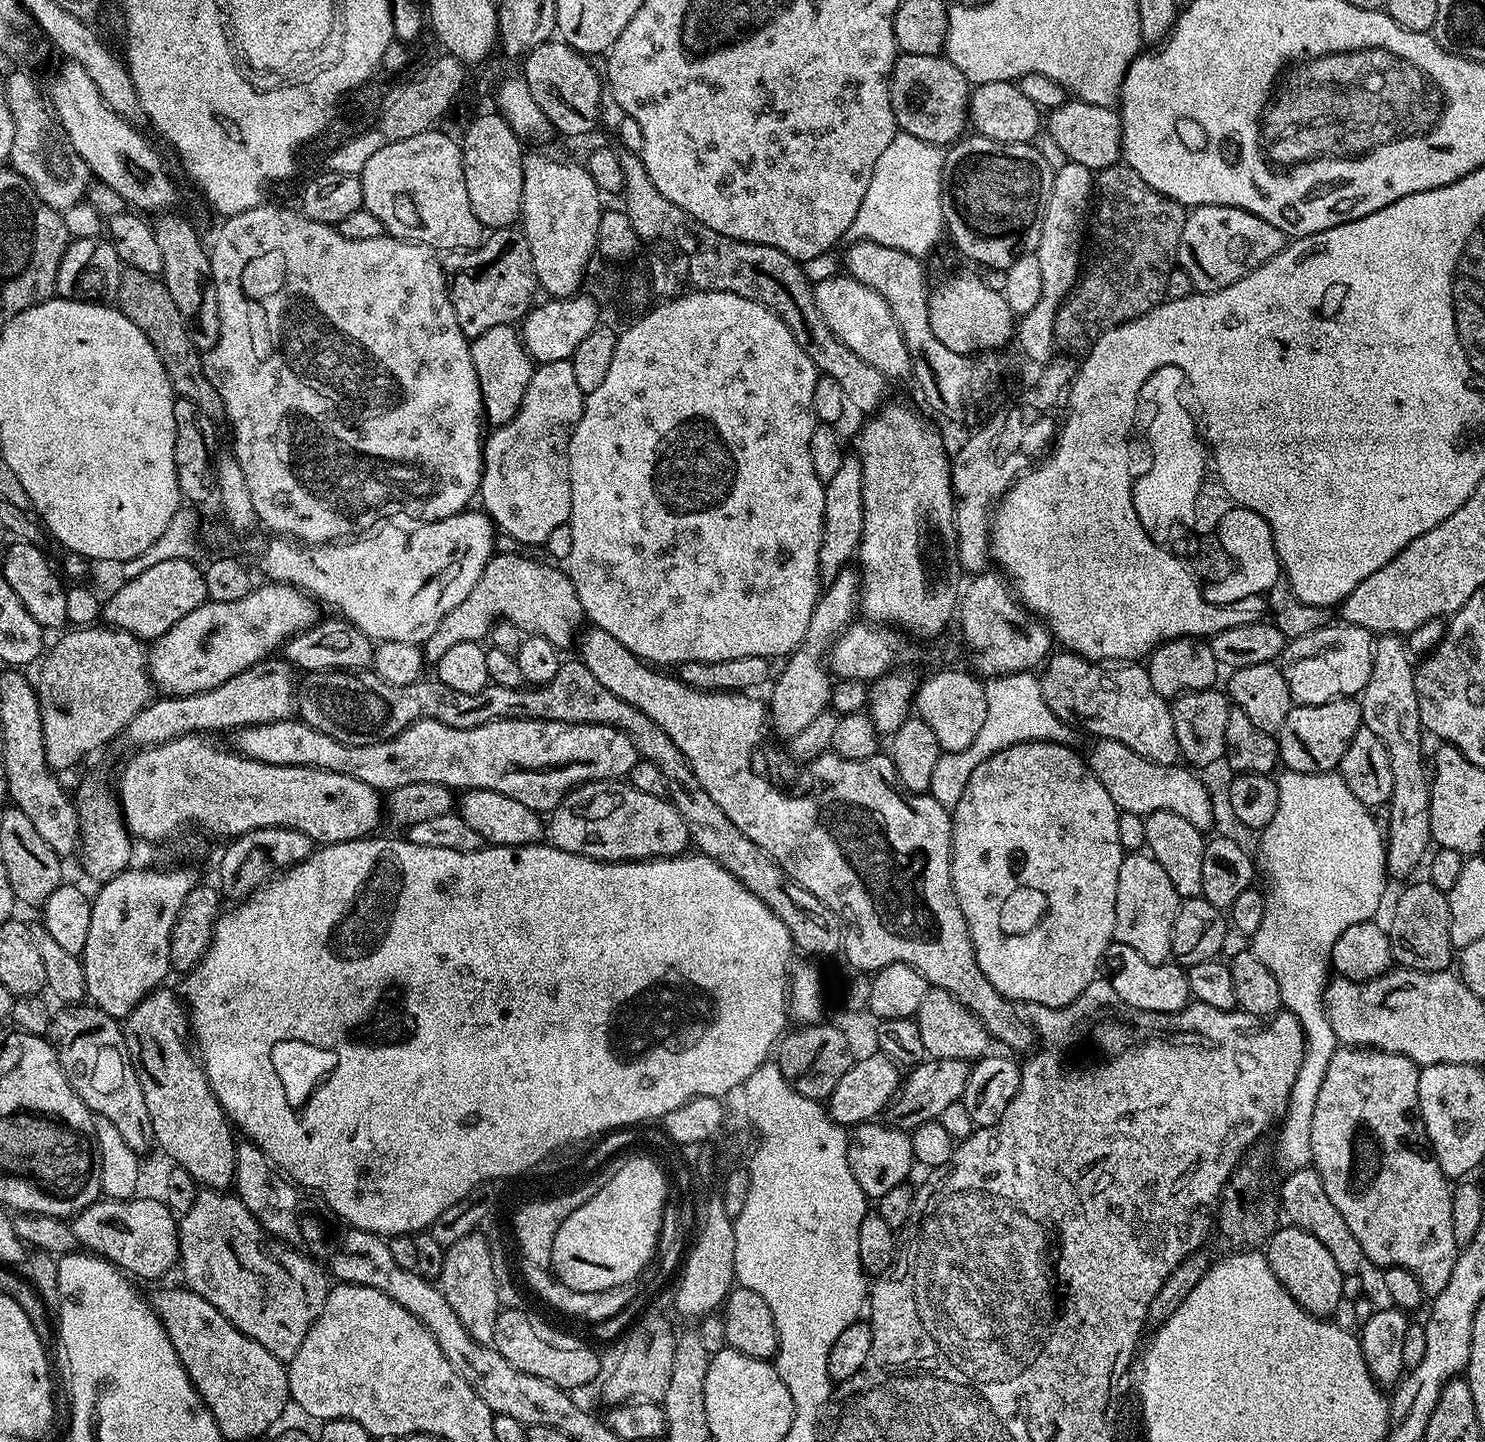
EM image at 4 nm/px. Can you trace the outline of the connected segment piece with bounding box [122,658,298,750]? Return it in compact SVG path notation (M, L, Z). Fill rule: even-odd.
M269 658L242 670L242 674L234 674L234 678L222 682L222 686L214 686L214 690L189 696L161 695L130 720L123 730L122 740L129 744L129 749L139 750L165 744L179 736L213 734L226 728L239 730L289 719L298 704L294 688L292 692L292 675L291 664L280 658Z

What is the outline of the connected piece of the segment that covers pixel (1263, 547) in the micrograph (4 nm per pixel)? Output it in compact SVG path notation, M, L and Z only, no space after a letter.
M1232 512L1231 516L1224 520L1221 536L1226 548L1238 560L1238 572L1236 572L1234 578L1228 578L1226 582L1208 590L1208 596L1212 598L1212 604L1232 606L1247 601L1248 592L1259 592L1261 596L1268 593L1267 591L1275 586L1282 574L1276 556L1276 548L1273 545L1273 532L1270 528L1266 528L1266 524L1250 512Z

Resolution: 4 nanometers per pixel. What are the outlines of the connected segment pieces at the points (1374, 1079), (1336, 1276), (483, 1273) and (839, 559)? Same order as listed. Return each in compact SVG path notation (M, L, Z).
M1337 1047L1322 1078L1318 1100L1314 1102L1310 1164L1322 1180L1326 1198L1334 1202L1346 1226L1350 1226L1350 1234L1358 1238L1365 1261L1369 1265L1377 1264L1380 1270L1410 1270L1418 1278L1425 1297L1431 1298L1446 1290L1450 1274L1454 1274L1458 1246L1454 1242L1453 1185L1431 1151L1416 1145L1422 1140L1418 1123L1419 1077L1420 1068L1405 1056L1379 1052L1376 1048Z
M1291 1226L1277 1227L1266 1241L1266 1255L1270 1270L1278 1278L1284 1290L1312 1316L1331 1317L1332 1311L1342 1304L1343 1280L1345 1274L1338 1270L1330 1250L1314 1238L1314 1234L1306 1234L1306 1230Z
M481 1234L461 1238L444 1250L442 1270L438 1277L438 1287L443 1292L446 1302L458 1314L458 1322L466 1326L468 1336L479 1344L492 1344L494 1322L502 1311L499 1300L501 1285L496 1282L496 1264L492 1261L492 1248Z
M845 455L842 466L834 473L834 478L826 481L824 486L824 529L822 530L822 546L818 550L818 566L821 581L833 580L840 569L849 563L848 560L857 555L862 538L862 522L864 507L862 506L862 474L860 462L855 455Z

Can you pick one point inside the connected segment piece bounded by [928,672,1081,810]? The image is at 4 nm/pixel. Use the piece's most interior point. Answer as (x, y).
(1016, 713)

